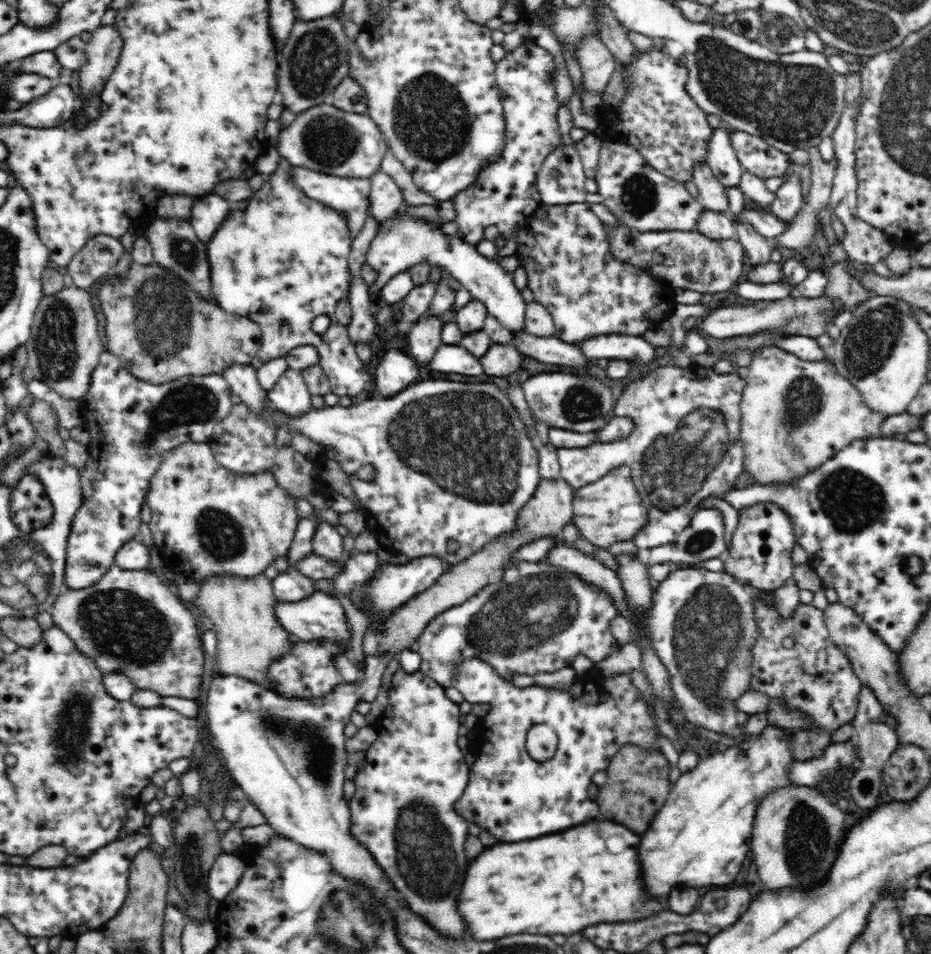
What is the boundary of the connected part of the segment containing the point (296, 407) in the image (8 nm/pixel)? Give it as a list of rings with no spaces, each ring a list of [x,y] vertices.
[[[288,368],[267,391],[267,399],[272,401],[274,408],[291,418],[298,418],[313,409],[311,396],[301,372],[292,368]]]

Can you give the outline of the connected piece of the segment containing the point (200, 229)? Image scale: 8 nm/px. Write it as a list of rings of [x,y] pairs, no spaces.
[[[208,194],[195,199],[191,208],[190,221],[201,241],[207,243],[212,238],[226,218],[228,208],[230,208],[230,202],[222,200],[220,196]]]

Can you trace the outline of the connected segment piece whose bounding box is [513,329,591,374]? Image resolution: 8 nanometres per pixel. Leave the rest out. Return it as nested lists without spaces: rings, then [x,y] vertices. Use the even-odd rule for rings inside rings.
[[[524,331],[515,333],[513,344],[524,356],[530,356],[546,364],[568,366],[572,370],[591,374],[589,360],[582,354],[577,346],[562,342],[559,338],[536,337]]]

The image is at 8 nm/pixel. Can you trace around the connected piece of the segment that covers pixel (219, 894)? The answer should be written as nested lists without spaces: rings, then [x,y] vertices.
[[[222,854],[215,860],[210,868],[207,886],[212,898],[219,901],[229,896],[240,883],[243,872],[246,870],[244,863],[238,854]]]

